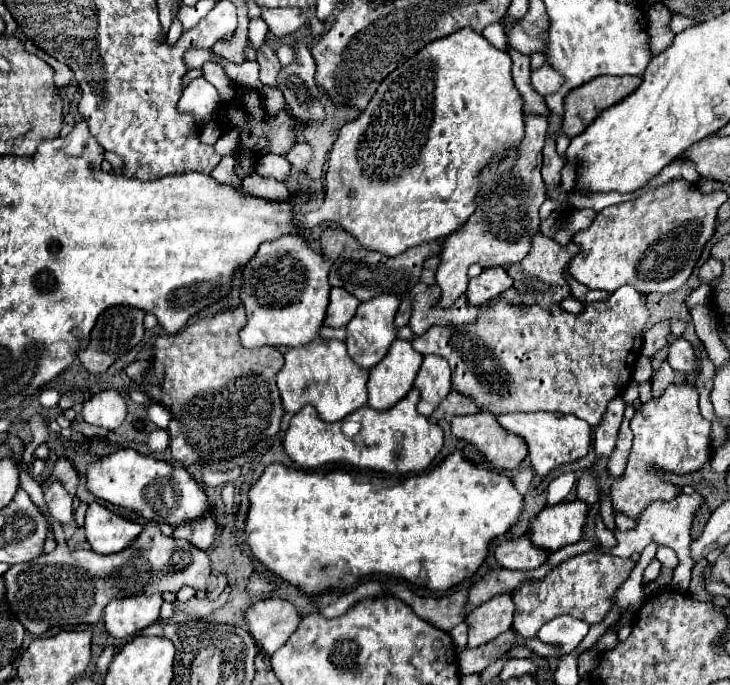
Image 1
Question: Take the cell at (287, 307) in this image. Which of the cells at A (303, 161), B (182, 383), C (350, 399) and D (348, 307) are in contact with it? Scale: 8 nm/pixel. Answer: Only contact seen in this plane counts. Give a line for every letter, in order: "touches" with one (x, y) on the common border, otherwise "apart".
A: apart
B: touches (251, 347)
C: touches (301, 346)
D: touches (327, 306)

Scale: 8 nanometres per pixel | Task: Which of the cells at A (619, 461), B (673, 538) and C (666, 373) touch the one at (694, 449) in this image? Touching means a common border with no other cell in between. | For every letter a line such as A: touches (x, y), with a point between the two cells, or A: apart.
A: touches (629, 451)
B: touches (656, 500)
C: touches (667, 387)

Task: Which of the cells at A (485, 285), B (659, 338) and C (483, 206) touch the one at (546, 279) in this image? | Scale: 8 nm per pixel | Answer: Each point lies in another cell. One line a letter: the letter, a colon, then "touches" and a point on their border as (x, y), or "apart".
A: touches (509, 276)
B: apart
C: touches (527, 251)

